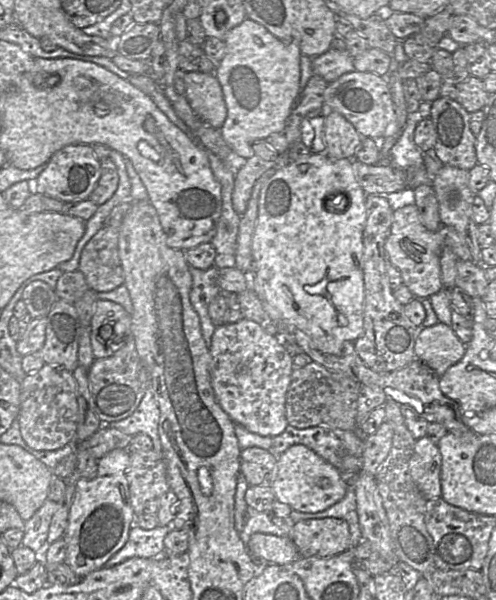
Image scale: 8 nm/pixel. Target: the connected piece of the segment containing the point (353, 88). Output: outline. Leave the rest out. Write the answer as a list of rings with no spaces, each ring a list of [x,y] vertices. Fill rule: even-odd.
[[[353,71],[328,84],[324,92],[325,111],[343,115],[363,138],[381,140],[401,135],[387,78],[369,72]]]

